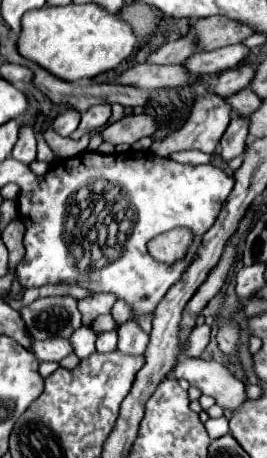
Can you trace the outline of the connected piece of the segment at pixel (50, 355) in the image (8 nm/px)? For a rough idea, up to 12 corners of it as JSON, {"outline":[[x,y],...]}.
{"outline":[[70,339],[34,341],[38,361],[62,361],[74,353]]}

